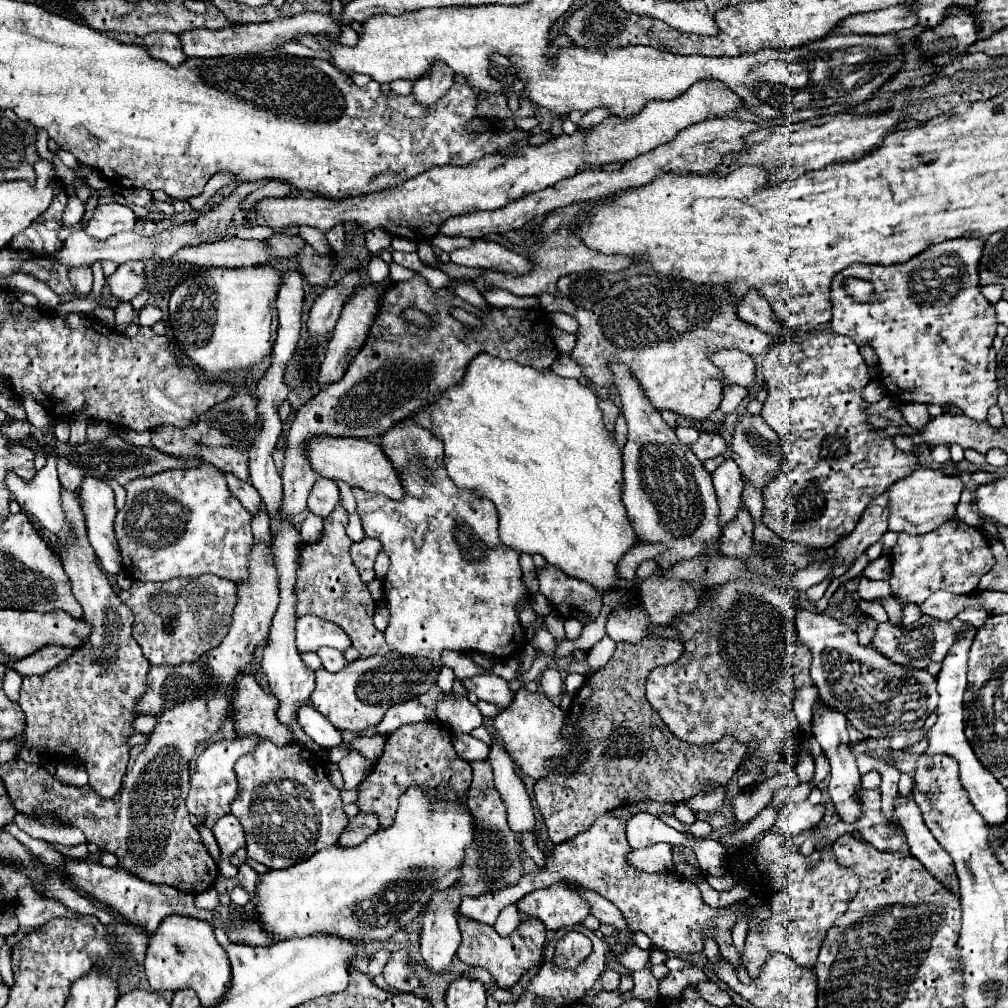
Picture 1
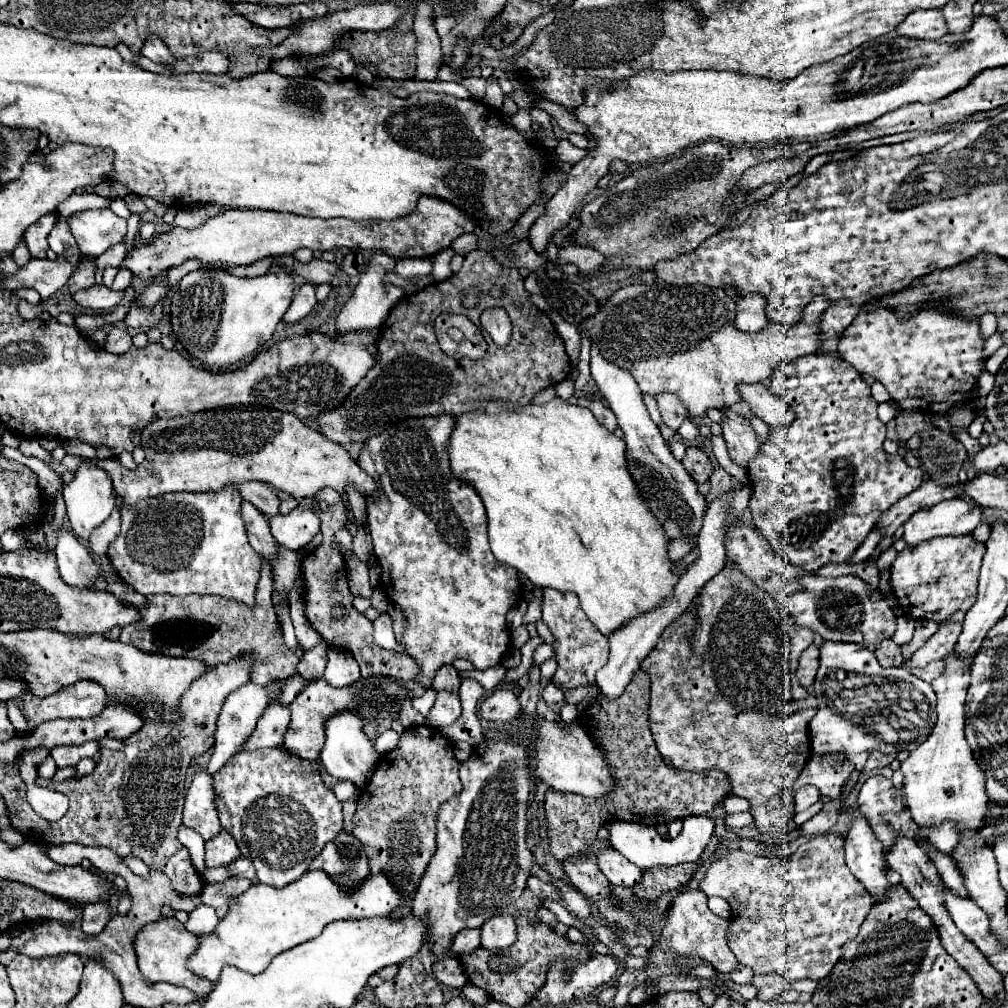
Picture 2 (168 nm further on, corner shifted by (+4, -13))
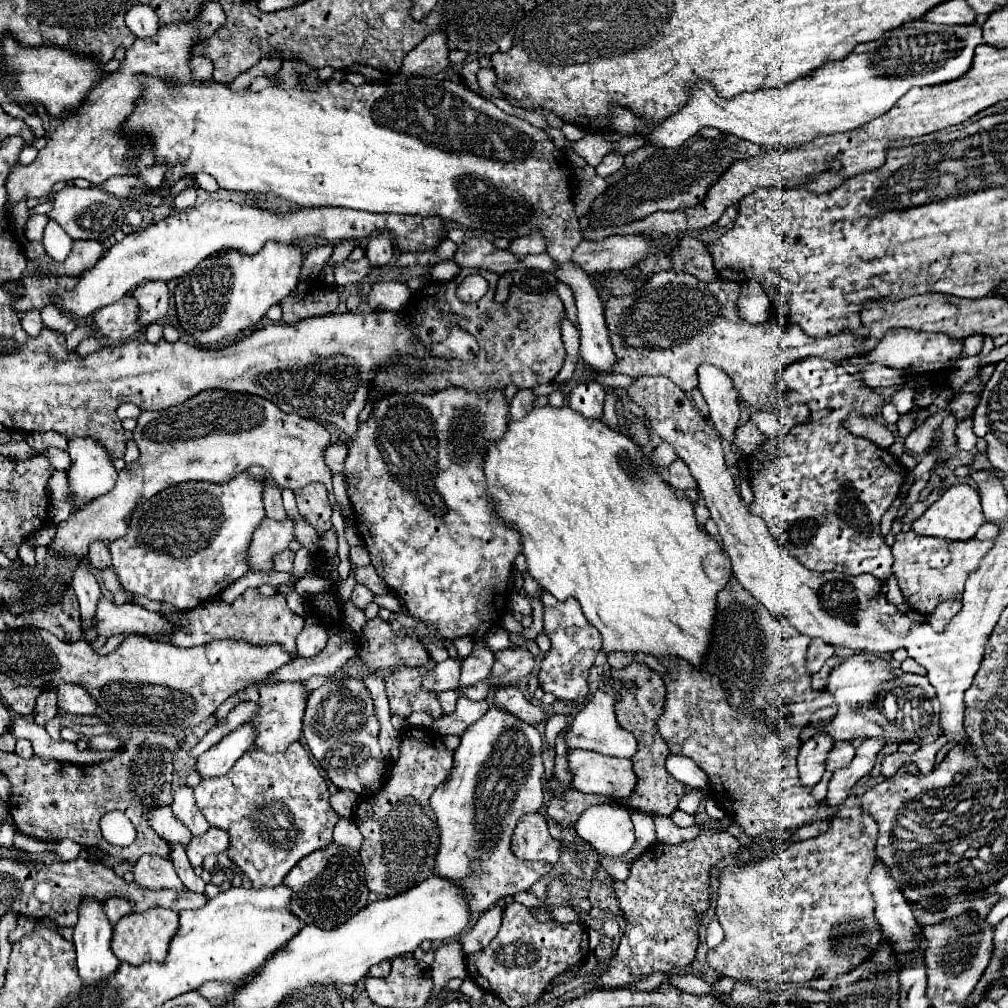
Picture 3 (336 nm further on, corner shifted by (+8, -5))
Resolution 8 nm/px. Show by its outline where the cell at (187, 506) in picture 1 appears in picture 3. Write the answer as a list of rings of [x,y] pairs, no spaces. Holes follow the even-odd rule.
[[[242,471],[228,483],[180,483],[142,501],[122,541],[110,543],[112,569],[124,591],[166,601],[180,611],[220,595],[248,571],[244,553],[254,529],[266,517],[262,503],[266,483],[264,475],[256,479]]]

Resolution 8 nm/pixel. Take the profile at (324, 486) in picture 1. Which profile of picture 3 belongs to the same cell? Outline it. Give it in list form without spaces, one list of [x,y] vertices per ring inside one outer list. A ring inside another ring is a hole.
[[[266,517],[254,531],[252,543],[248,547],[248,567],[256,573],[274,571],[274,557],[280,551],[288,549],[292,539],[294,539],[294,523],[290,519],[272,521]]]

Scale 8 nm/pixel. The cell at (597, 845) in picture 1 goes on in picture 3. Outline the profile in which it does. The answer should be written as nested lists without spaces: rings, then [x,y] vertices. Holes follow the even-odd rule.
[[[458,941],[446,943],[440,949],[436,949],[436,957],[434,957],[434,963],[430,967],[430,973],[432,973],[434,989],[432,989],[428,1001],[438,1001],[440,995],[444,993],[444,989],[446,989],[446,983],[452,977],[460,977],[460,979],[468,977],[464,955],[462,955]]]

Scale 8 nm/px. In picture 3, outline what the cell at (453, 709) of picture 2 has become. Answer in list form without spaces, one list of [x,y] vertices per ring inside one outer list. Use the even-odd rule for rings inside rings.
[[[446,659],[444,663],[438,663],[436,669],[432,669],[432,673],[428,673],[428,677],[424,677],[424,681],[422,681],[424,689],[434,691],[434,693],[456,689],[458,681],[460,681],[460,667],[462,667],[462,663],[456,659]]]

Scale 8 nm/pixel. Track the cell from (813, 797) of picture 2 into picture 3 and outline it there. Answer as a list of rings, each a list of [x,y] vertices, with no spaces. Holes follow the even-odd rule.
[[[816,733],[810,741],[806,741],[798,755],[798,771],[804,787],[814,787],[824,771],[826,771],[826,755],[832,751],[834,741],[826,733]]]

